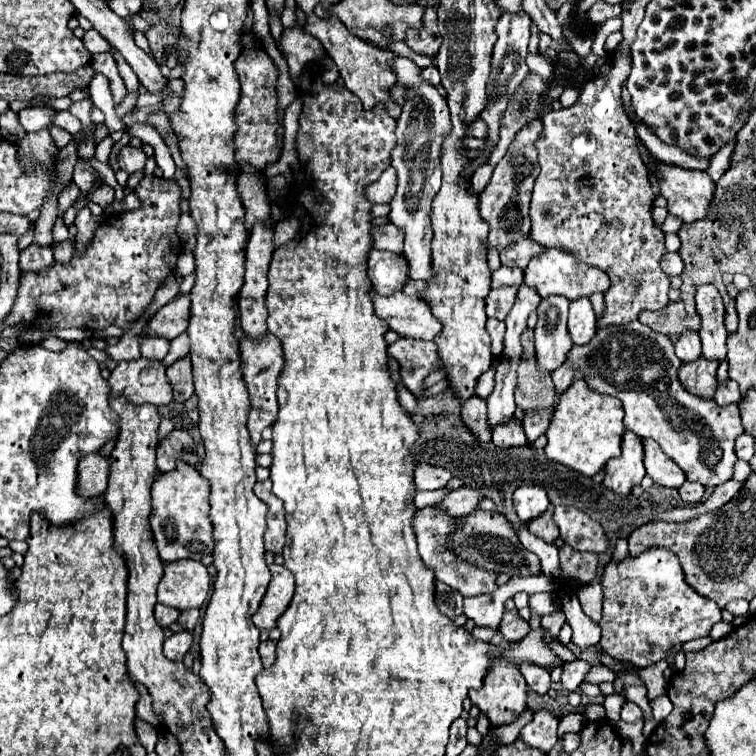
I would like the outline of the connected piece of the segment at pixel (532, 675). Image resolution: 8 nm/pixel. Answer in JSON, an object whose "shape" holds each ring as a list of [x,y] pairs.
{"shape":[[[521,664],[519,670],[525,676],[531,690],[535,690],[537,694],[547,694],[551,678],[549,678],[549,672],[545,668],[535,666],[535,664]]]}

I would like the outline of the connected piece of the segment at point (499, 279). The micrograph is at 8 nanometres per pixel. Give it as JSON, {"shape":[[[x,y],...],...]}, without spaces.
{"shape":[[[501,266],[501,268],[495,270],[493,276],[491,276],[491,288],[501,288],[501,286],[521,286],[521,284],[523,284],[523,270],[519,270],[519,268]]]}

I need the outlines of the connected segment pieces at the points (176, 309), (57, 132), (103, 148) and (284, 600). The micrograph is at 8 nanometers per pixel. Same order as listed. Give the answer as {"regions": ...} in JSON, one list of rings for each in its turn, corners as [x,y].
{"regions":[[[[189,294],[175,296],[169,304],[165,304],[161,310],[157,310],[157,314],[147,324],[145,332],[173,340],[175,336],[179,336],[181,332],[187,330],[189,316],[191,316],[189,310],[191,310]]],[[[54,126],[54,128],[50,128],[50,134],[54,139],[54,142],[57,148],[61,149],[65,147],[71,140],[72,135],[69,134],[67,131],[59,128],[58,126]]],[[[107,136],[103,142],[99,142],[99,144],[97,144],[97,148],[95,148],[95,158],[97,158],[99,162],[107,164],[107,162],[109,162],[111,148],[113,148],[113,140],[111,140],[111,136]]],[[[271,564],[269,570],[271,570],[269,588],[261,600],[257,614],[253,614],[251,618],[259,630],[275,628],[277,618],[287,610],[293,598],[293,574],[287,568],[277,564]]]]}

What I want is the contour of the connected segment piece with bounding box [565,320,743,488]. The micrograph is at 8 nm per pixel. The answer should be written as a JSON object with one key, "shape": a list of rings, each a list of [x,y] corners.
{"shape":[[[639,320],[623,326],[607,326],[595,334],[595,342],[589,342],[585,346],[573,346],[571,352],[567,352],[565,364],[579,368],[589,378],[589,388],[593,392],[619,398],[625,408],[625,428],[641,438],[657,440],[661,450],[685,472],[687,480],[715,488],[717,484],[723,484],[733,476],[733,464],[737,462],[733,444],[735,438],[743,434],[739,408],[737,404],[719,408],[715,400],[701,400],[699,396],[687,394],[683,384],[677,380],[681,360],[675,356],[669,336],[651,330]]]}

